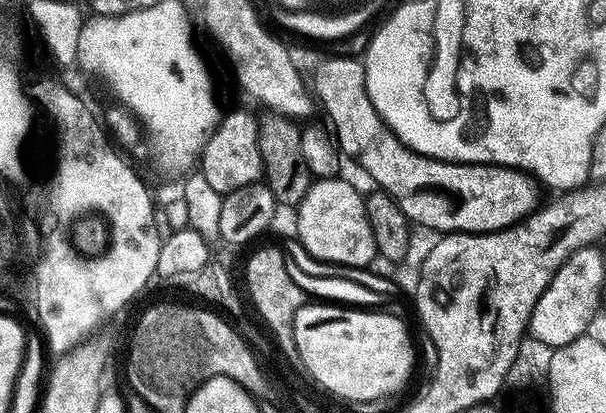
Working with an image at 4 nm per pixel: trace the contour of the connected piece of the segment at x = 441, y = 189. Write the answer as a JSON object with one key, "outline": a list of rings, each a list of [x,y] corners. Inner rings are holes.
{"outline":[[[335,56],[329,57],[319,63],[316,70],[313,71],[312,78],[314,78],[314,86],[312,85],[313,93],[317,101],[322,102],[325,112],[331,119],[332,134],[340,152],[348,159],[354,160],[376,183],[379,189],[387,192],[393,200],[402,208],[403,214],[413,225],[424,226],[430,230],[440,230],[441,235],[455,234],[457,232],[462,234],[493,234],[495,230],[505,230],[507,226],[514,226],[522,219],[528,217],[533,210],[541,205],[540,190],[542,191],[541,183],[536,180],[526,170],[515,170],[512,166],[489,166],[487,162],[439,162],[436,158],[424,157],[421,154],[414,153],[408,146],[402,145],[391,130],[387,129],[384,122],[377,114],[377,110],[373,106],[365,88],[365,68],[363,61],[353,58],[337,58]]]}

